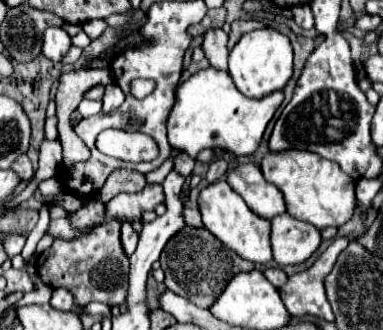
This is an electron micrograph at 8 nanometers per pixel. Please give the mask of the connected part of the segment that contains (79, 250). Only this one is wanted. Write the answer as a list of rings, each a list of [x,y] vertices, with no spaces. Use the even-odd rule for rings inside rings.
[[[110,221],[78,239],[56,239],[52,247],[38,255],[36,271],[44,285],[50,287],[66,287],[74,293],[76,305],[84,307],[90,301],[100,301],[106,305],[122,305],[126,299],[126,271],[128,257],[122,255],[122,245],[118,243],[120,223]]]

